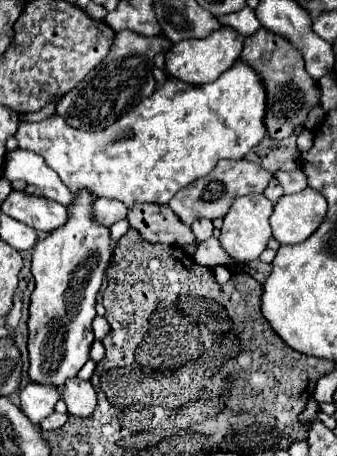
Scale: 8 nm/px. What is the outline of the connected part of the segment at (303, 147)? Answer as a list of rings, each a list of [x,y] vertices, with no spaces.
[[[304,129],[297,138],[297,148],[300,152],[308,151],[314,143],[314,134],[310,130]]]

